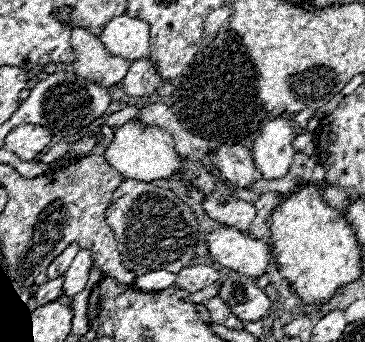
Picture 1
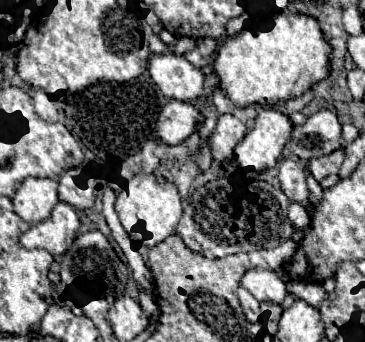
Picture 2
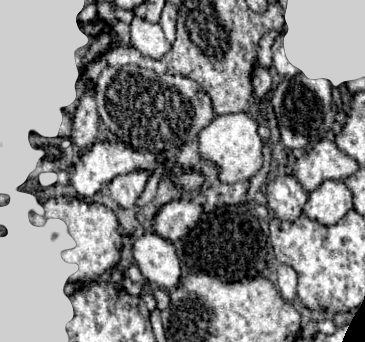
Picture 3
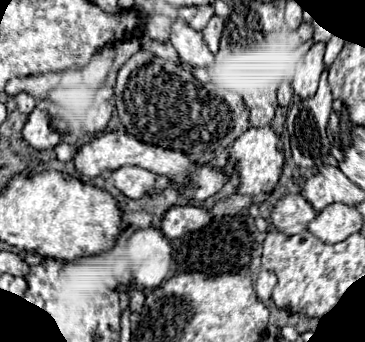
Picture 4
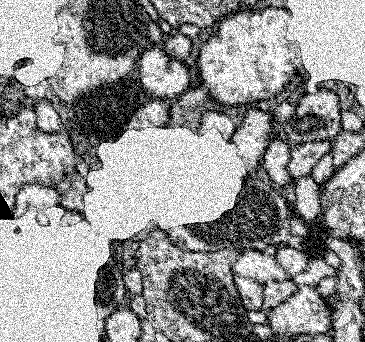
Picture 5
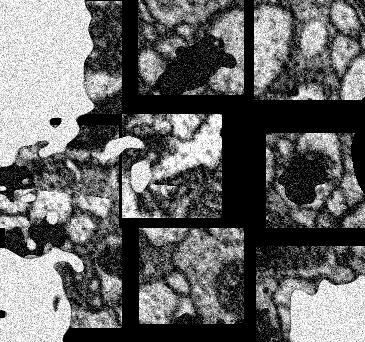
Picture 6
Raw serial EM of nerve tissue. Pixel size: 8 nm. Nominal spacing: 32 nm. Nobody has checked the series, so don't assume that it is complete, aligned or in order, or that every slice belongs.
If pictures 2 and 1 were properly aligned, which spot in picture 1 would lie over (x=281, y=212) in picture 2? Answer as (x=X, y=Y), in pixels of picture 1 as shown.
(x=158, y=267)

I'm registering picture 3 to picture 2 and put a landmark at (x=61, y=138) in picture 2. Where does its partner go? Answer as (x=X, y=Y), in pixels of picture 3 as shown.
(x=283, y=247)

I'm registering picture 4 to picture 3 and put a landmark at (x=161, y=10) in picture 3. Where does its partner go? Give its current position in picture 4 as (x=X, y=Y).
(x=209, y=19)

